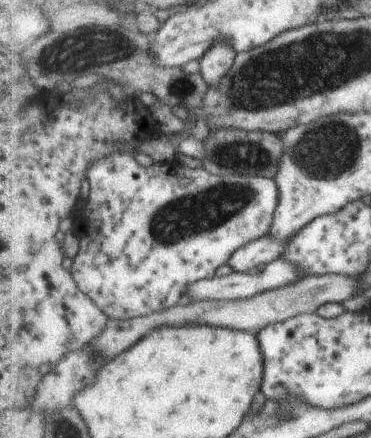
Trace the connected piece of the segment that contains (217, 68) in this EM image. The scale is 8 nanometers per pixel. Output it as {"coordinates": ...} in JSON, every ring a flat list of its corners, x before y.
{"coordinates":[[229,44,215,45,199,60,201,69,209,88,217,89,231,70,236,59,235,49]]}

